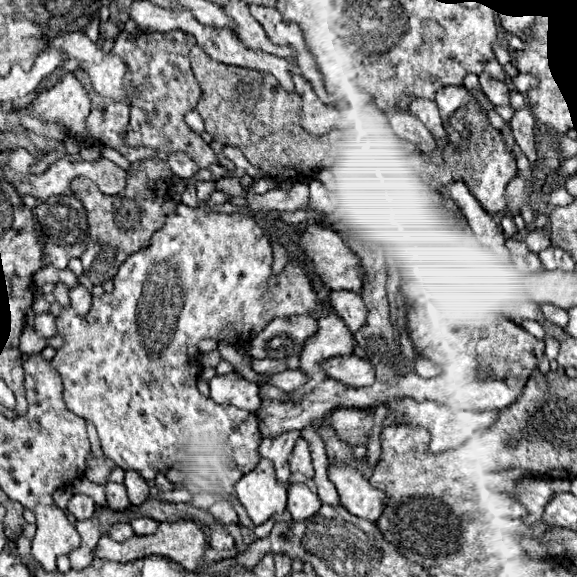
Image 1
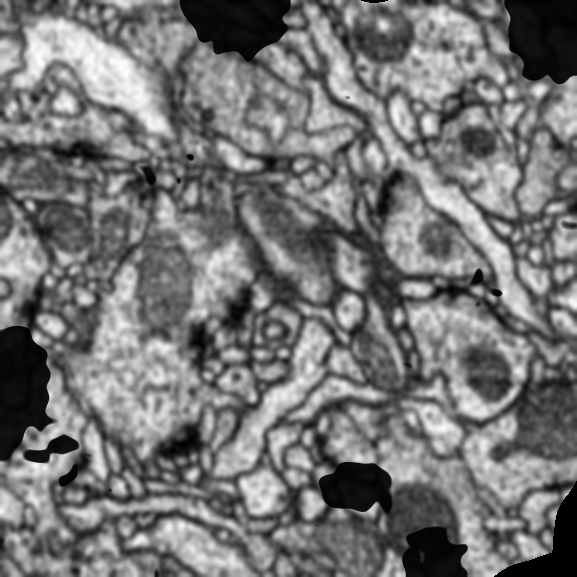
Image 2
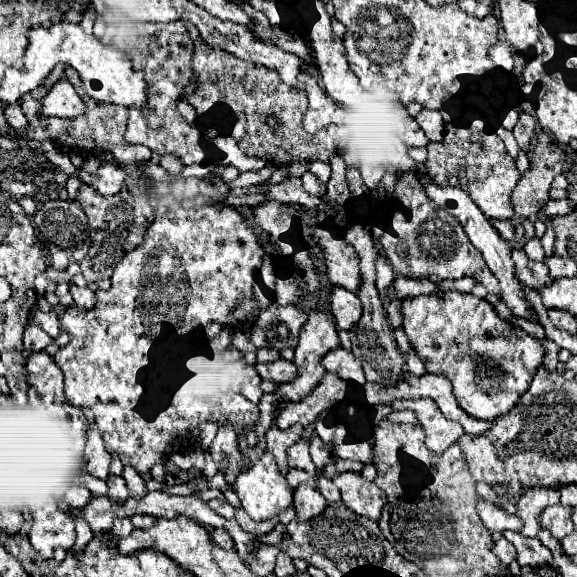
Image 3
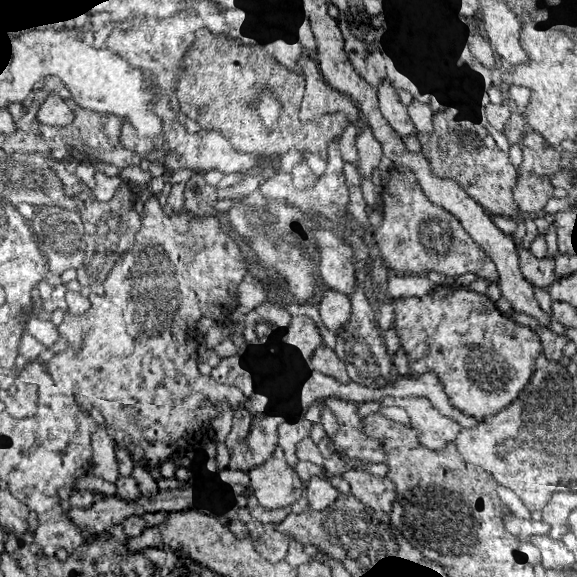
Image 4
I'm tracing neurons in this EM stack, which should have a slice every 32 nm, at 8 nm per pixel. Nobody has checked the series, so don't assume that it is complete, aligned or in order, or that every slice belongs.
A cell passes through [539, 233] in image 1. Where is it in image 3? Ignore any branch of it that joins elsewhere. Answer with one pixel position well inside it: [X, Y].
[534, 249]

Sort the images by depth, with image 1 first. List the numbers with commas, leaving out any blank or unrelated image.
1, 3, 4, 2

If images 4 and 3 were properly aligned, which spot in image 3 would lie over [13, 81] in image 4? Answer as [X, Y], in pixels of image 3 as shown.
[25, 70]

